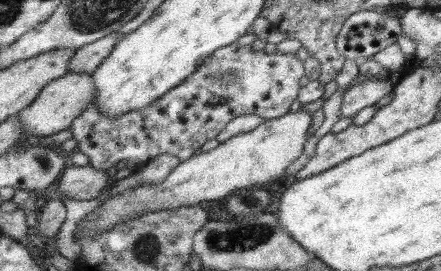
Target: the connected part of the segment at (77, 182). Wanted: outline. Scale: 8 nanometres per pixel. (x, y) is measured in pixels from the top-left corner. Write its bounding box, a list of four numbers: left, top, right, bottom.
[57,165,113,201]

